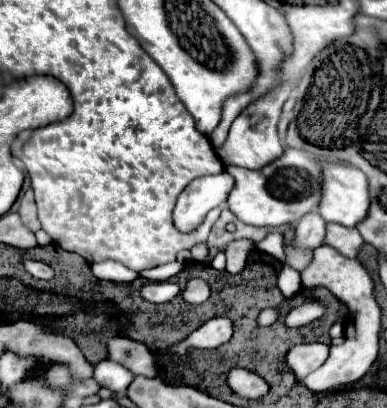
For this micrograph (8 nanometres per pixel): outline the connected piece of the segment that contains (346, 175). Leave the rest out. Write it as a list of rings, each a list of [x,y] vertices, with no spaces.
[[[325,165],[319,213],[327,223],[357,227],[369,213],[367,177],[349,165]]]

